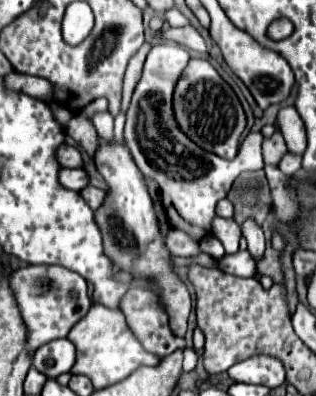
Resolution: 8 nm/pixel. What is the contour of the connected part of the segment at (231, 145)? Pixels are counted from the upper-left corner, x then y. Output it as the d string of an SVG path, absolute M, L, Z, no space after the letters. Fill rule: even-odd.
M190 59L174 87L172 109L178 127L196 145L200 145L204 151L216 153L218 157L234 159L240 145L240 135L246 125L246 115L232 87L206 59Z

